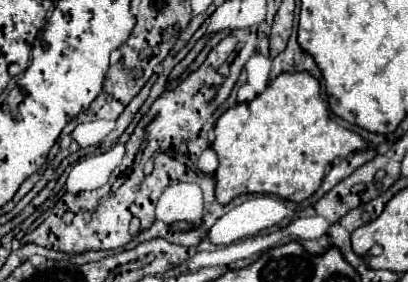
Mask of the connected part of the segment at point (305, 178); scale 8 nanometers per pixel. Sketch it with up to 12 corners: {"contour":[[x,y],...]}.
{"contour":[[308,72],[218,118],[216,200],[302,202],[368,148]]}

